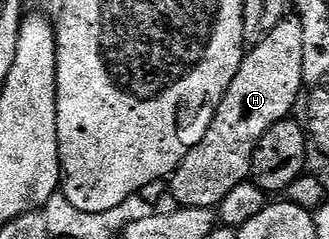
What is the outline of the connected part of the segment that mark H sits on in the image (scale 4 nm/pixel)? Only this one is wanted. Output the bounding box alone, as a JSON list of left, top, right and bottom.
[169,18,304,209]

